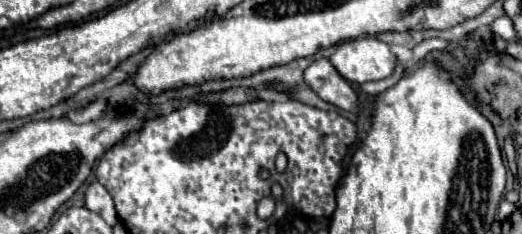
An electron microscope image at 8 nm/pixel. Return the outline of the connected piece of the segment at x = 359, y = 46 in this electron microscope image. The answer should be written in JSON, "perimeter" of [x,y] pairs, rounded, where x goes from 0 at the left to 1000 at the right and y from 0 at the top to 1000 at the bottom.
{"perimeter":[[[713,154],[655,179],[628,256],[655,333],[682,359],[747,325],[762,265],[747,197]]]}

